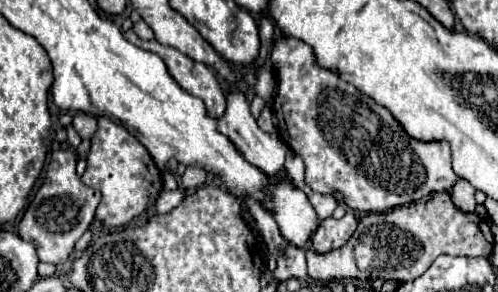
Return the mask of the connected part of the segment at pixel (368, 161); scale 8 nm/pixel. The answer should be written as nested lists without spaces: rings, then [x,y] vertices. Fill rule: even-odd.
[[[279,36],[273,42],[269,60],[277,72],[277,94],[273,98],[273,108],[283,130],[281,138],[299,154],[305,164],[305,182],[313,192],[333,194],[339,190],[345,204],[357,212],[385,212],[395,206],[403,206],[431,192],[447,192],[455,186],[459,176],[451,166],[451,146],[447,142],[421,142],[411,138],[403,126],[393,118],[393,114],[377,104],[373,98],[347,84],[339,74],[317,66],[313,48],[297,38]]]

